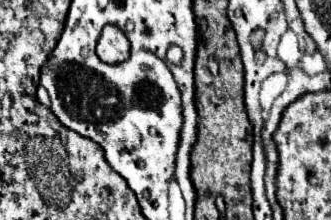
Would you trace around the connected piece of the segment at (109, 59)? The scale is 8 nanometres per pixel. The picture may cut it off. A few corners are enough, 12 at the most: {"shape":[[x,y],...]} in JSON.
{"shape":[[107,24],[97,56],[107,64],[129,58],[131,44],[117,26]]}

